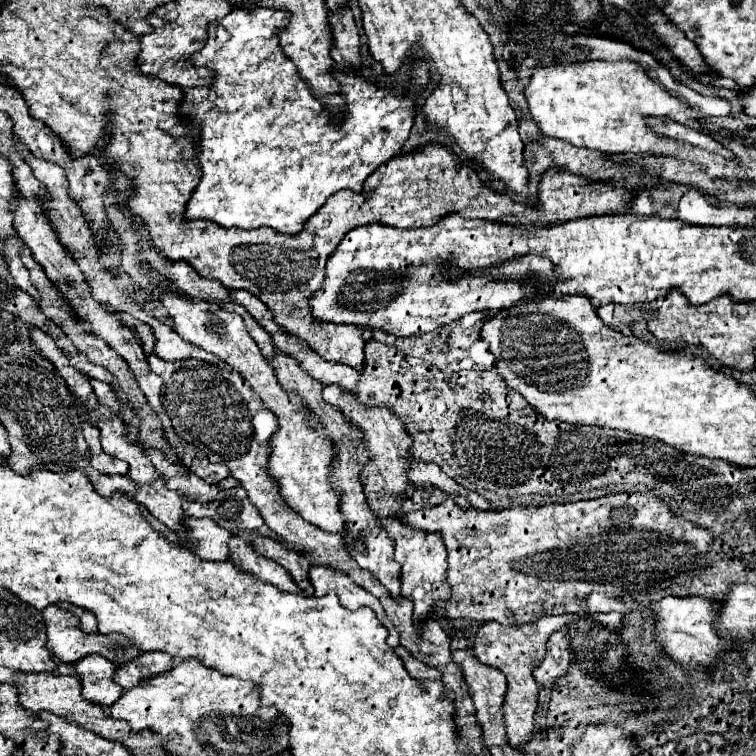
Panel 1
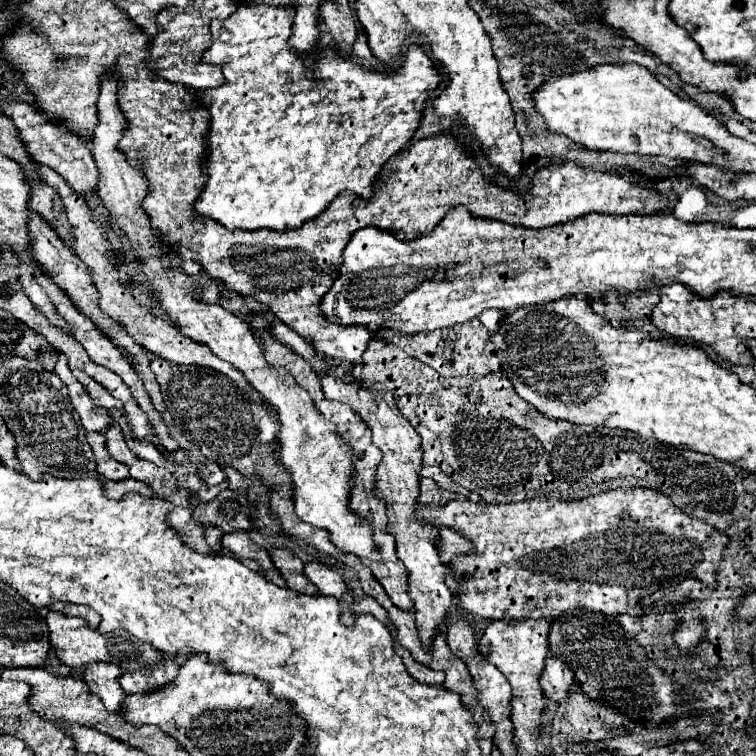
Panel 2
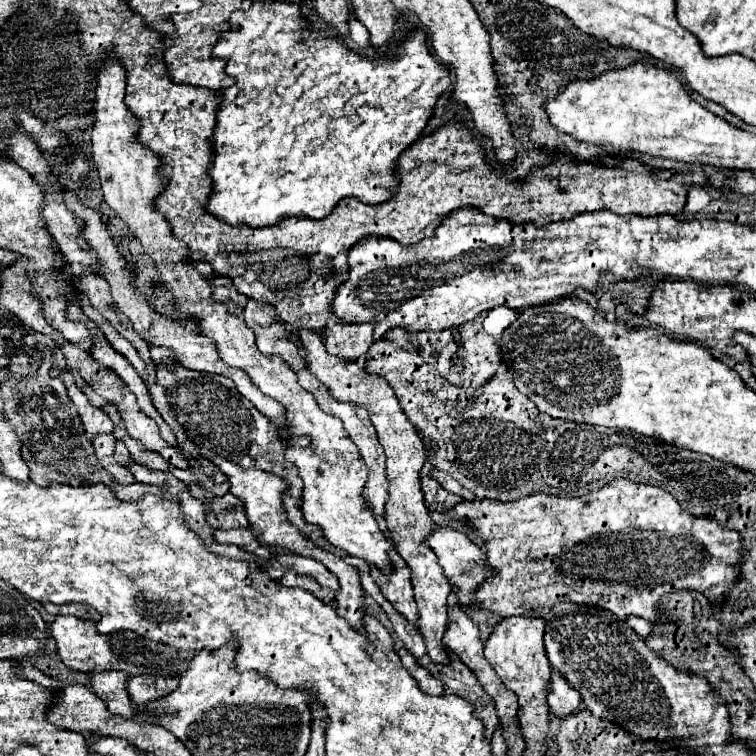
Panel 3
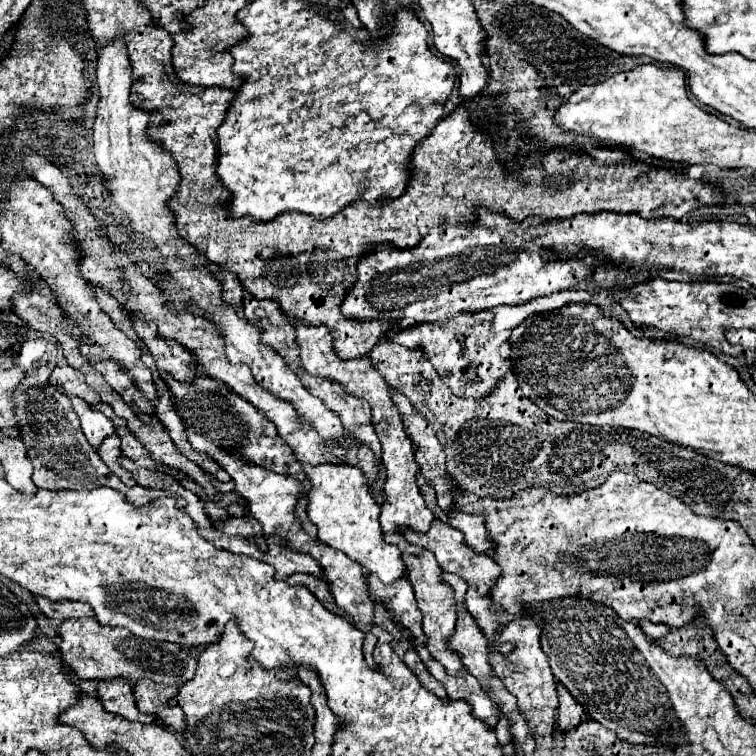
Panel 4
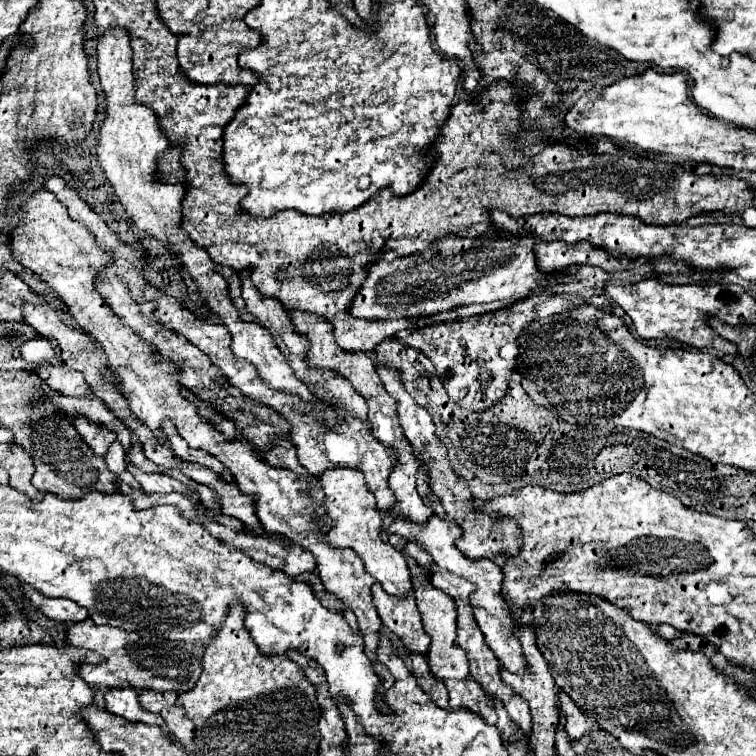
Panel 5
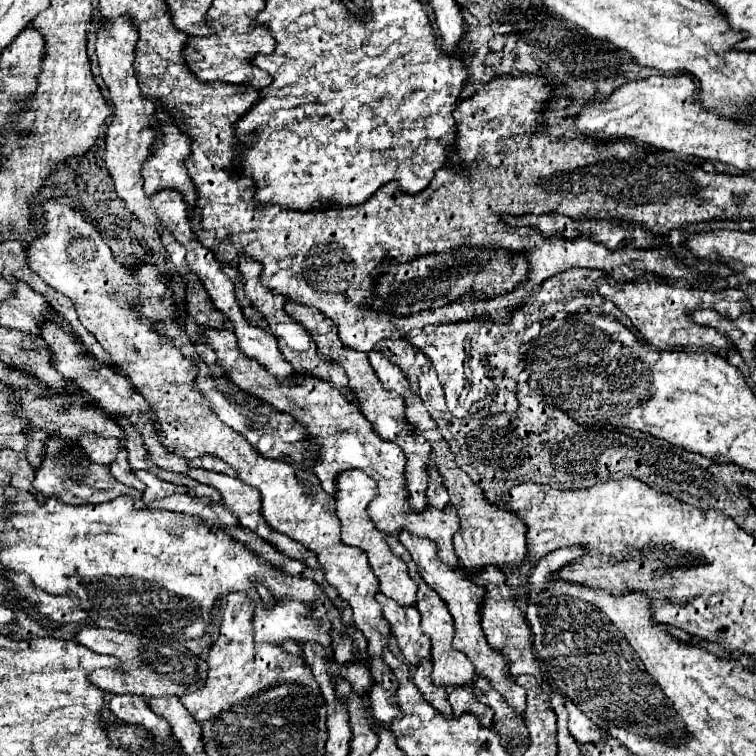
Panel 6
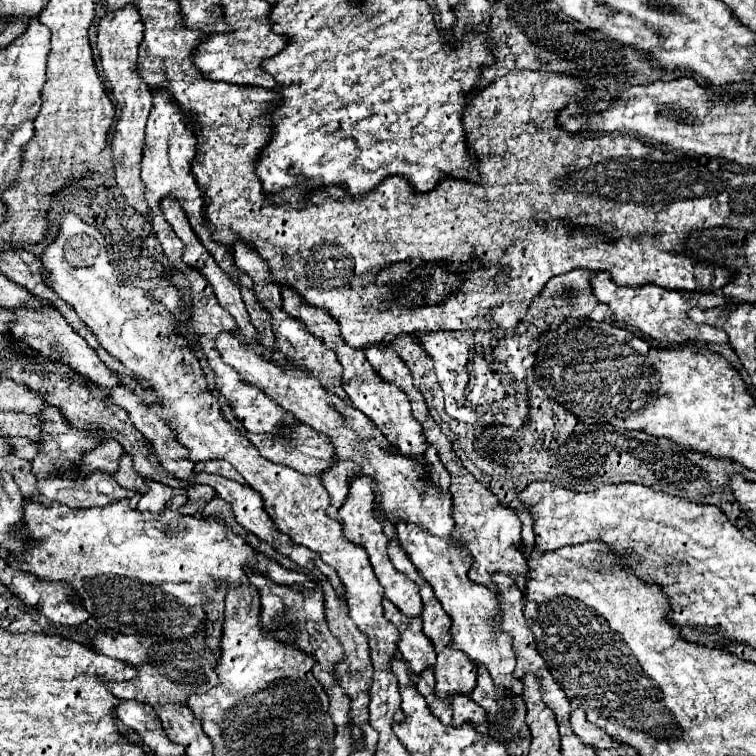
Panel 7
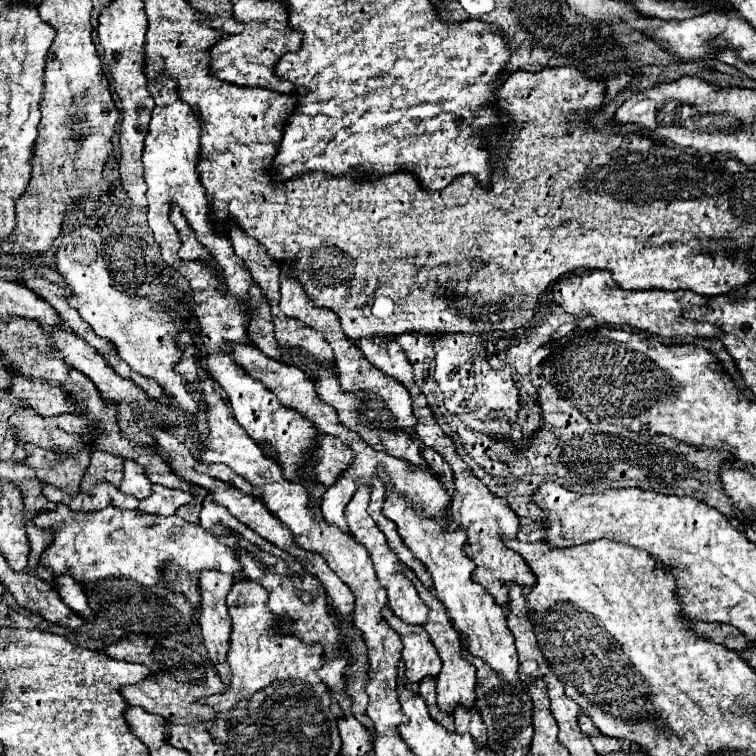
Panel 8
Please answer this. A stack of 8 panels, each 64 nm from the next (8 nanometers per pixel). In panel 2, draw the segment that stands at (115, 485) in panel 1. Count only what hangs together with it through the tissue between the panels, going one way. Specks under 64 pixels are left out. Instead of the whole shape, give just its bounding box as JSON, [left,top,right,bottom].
[108,478,150,498]

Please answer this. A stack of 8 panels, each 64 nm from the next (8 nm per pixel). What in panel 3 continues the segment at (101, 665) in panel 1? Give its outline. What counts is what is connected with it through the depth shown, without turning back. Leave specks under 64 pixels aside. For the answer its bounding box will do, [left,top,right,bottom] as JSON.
[90,672,134,718]

